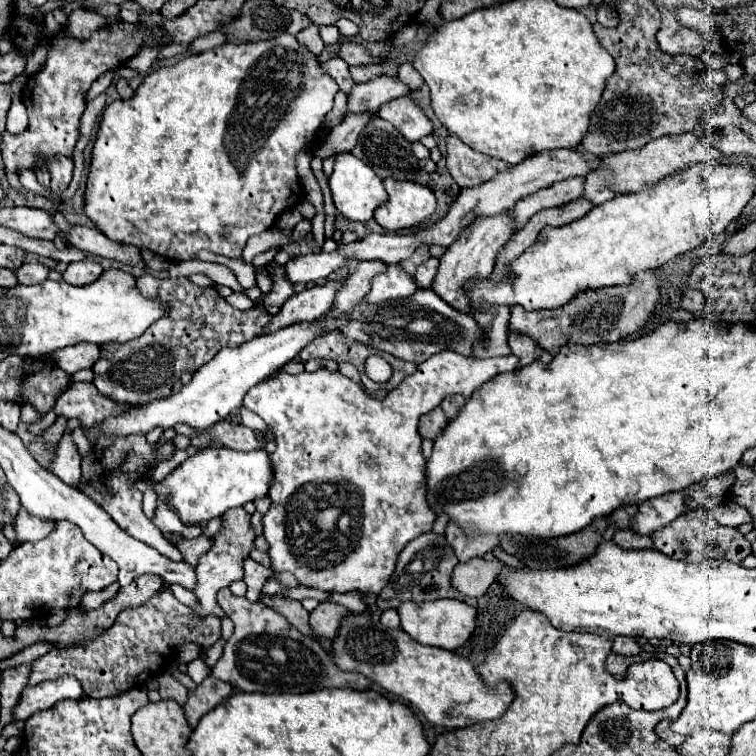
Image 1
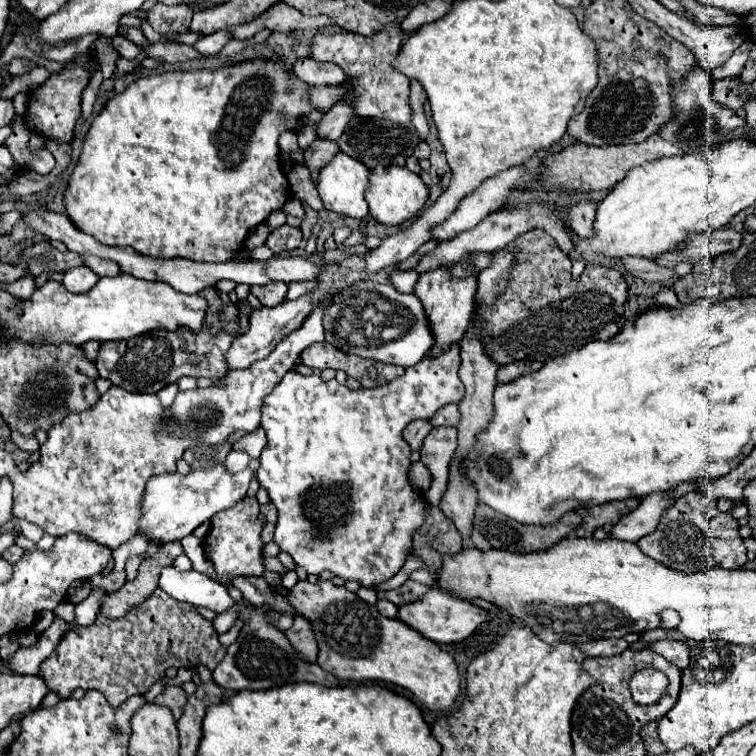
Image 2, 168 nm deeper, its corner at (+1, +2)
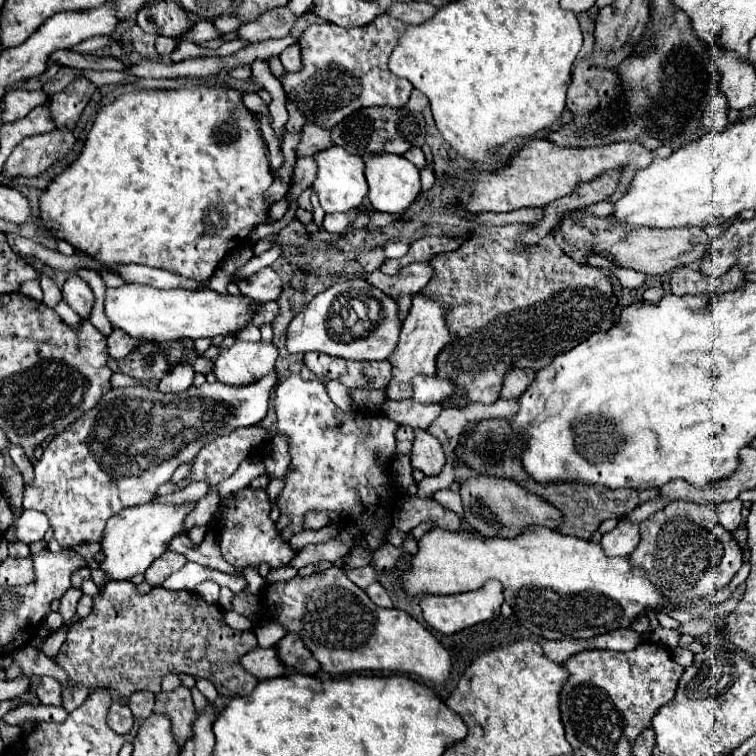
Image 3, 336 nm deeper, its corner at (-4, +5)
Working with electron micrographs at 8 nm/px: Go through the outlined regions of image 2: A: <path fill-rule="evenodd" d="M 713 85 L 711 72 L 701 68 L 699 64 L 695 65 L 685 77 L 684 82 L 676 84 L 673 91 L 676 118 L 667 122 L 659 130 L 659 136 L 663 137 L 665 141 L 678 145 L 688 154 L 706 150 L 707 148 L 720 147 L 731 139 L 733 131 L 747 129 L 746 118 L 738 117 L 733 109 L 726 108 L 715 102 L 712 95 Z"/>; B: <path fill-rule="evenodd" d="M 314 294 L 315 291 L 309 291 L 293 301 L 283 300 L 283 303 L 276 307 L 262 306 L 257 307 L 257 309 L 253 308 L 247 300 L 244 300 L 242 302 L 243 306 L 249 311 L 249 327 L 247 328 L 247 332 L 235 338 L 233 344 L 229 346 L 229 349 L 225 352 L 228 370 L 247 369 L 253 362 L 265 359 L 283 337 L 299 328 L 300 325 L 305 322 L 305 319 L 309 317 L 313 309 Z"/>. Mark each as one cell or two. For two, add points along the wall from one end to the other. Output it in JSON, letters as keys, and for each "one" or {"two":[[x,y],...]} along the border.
{"A":"one","B":"one"}

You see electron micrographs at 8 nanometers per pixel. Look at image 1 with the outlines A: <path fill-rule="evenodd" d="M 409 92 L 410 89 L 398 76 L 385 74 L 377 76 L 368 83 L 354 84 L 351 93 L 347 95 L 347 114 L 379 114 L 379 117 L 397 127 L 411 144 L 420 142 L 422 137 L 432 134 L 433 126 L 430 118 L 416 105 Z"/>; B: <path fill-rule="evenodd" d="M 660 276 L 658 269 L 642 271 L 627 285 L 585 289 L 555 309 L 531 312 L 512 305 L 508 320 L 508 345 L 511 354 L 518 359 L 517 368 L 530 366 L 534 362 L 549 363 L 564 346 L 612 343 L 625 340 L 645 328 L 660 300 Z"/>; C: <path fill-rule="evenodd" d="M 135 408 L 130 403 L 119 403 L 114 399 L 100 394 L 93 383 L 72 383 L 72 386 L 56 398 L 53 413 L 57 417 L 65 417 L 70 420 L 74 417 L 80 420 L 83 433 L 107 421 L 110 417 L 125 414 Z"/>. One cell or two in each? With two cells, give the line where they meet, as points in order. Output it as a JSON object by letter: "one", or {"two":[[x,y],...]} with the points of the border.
{"A":{"two":[[408,94],[406,93],[388,100],[376,111],[377,113]]},"B":{"two":[[509,332],[514,331],[526,334],[552,356]]},"C":"one"}

